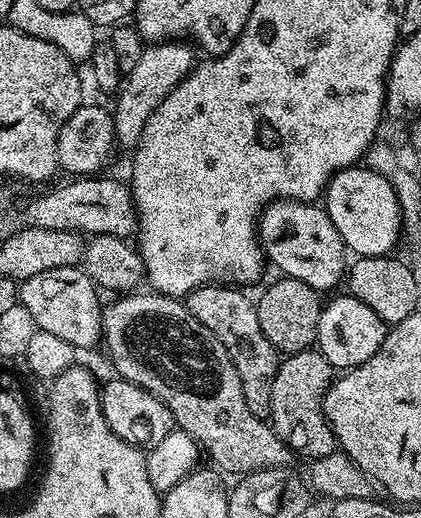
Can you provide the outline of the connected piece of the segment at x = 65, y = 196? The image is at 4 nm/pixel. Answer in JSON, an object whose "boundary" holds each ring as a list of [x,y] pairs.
{"boundary":[[[80,175],[65,185],[40,193],[28,201],[27,224],[34,229],[70,231],[81,235],[114,235],[131,238],[137,232],[138,218],[132,190],[127,184],[105,175]]]}

